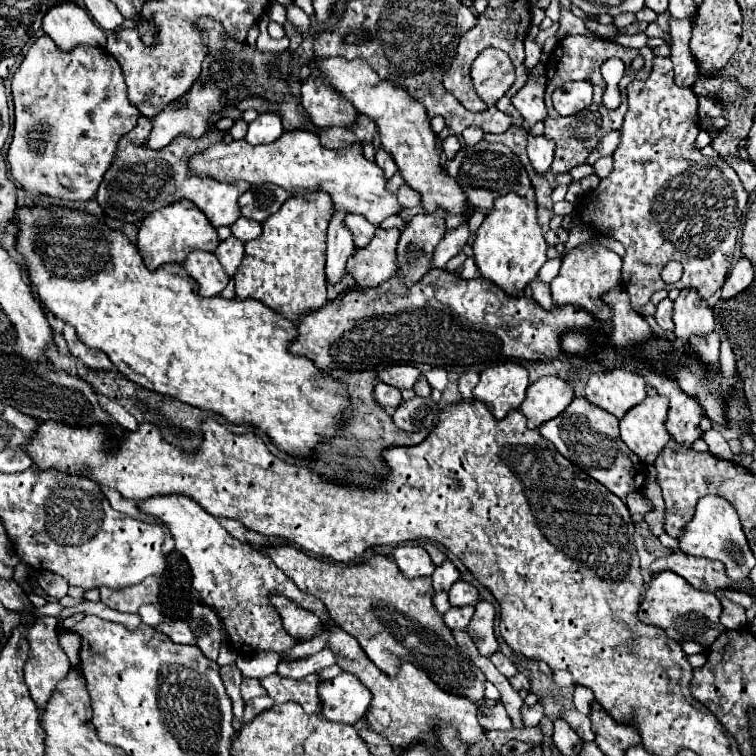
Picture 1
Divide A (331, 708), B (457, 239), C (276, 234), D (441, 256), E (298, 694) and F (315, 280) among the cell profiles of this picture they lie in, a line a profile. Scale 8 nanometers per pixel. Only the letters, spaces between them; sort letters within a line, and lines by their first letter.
A
B D
C F
E

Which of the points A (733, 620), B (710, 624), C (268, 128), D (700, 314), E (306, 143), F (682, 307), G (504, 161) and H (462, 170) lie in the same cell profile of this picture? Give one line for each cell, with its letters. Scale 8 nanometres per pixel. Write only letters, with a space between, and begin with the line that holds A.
A
B
C
D F
E
G H

